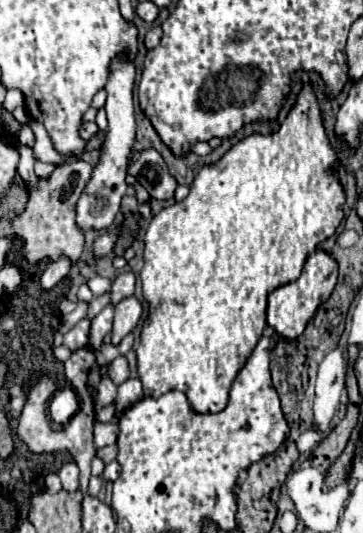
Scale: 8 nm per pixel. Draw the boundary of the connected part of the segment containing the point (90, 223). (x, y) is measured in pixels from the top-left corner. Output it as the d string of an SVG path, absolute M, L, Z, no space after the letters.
M122 56L114 58L110 68L110 80L106 84L108 100L106 100L106 114L108 114L108 136L104 140L104 150L100 156L100 162L94 166L94 174L84 188L84 194L76 206L78 222L82 230L90 228L108 228L114 222L114 216L120 208L120 200L126 192L126 168L130 150L134 144L134 104L132 104L132 88L134 88L134 64L124 62Z

